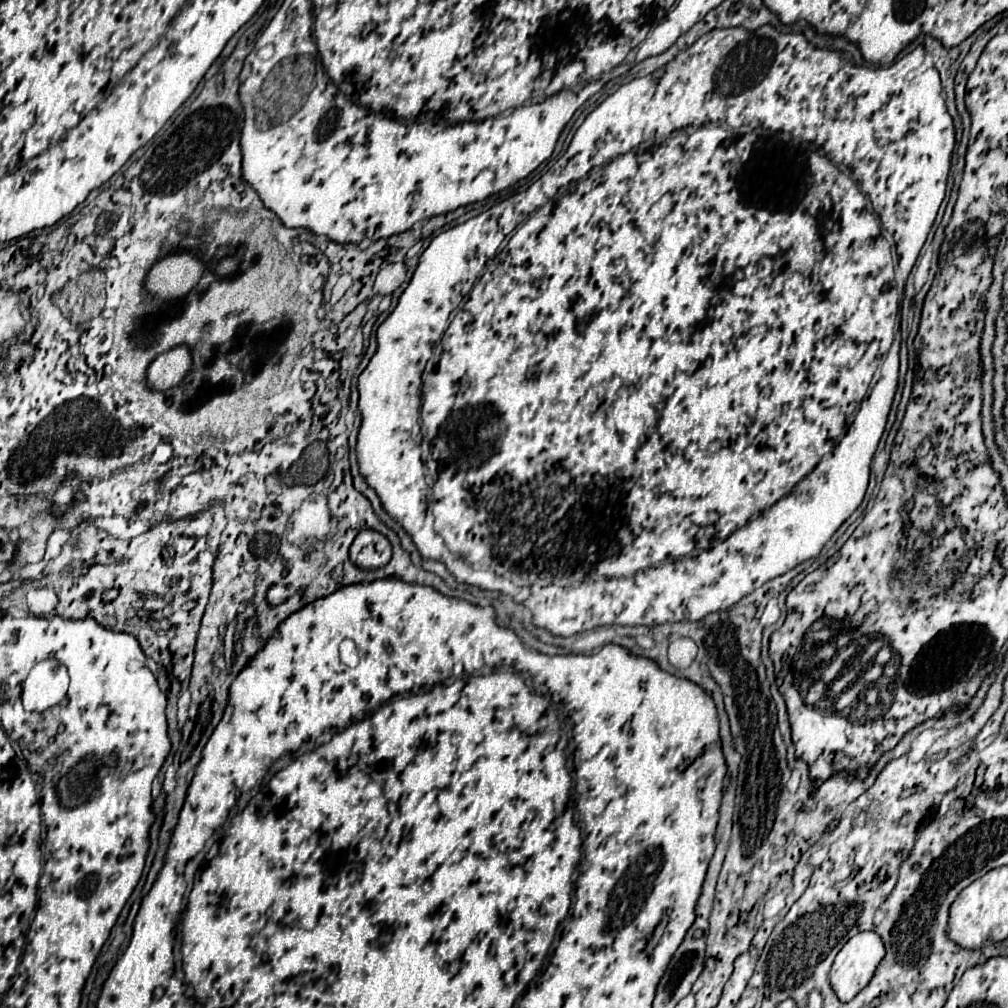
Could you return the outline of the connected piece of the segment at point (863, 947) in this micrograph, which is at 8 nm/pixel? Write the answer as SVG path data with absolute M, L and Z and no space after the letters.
M858 932L836 954L830 984L842 1002L852 1000L870 980L884 958L884 944L876 932Z

